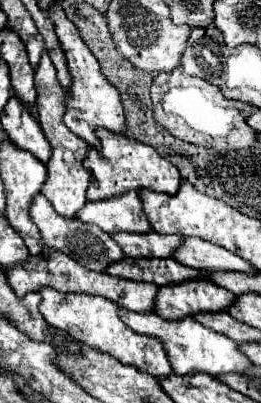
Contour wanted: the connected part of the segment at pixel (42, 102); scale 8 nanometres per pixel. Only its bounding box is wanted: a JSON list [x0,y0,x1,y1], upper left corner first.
[35,52,91,218]

